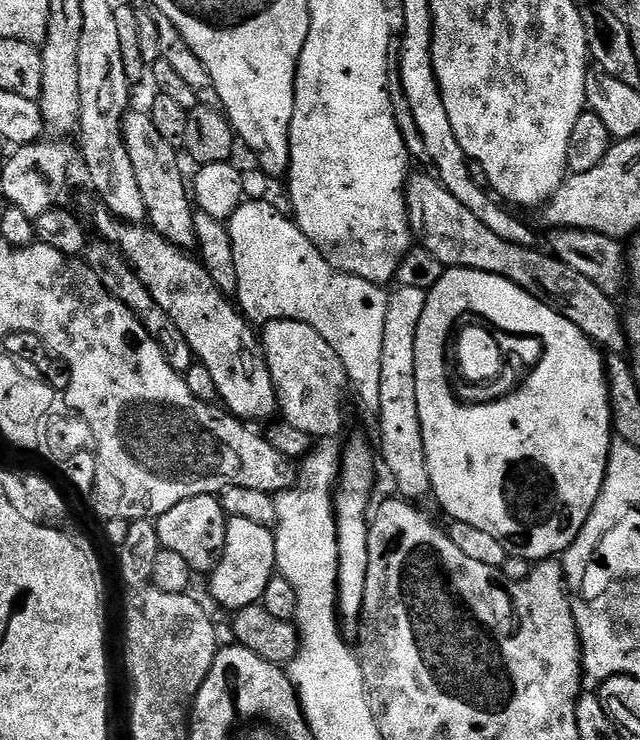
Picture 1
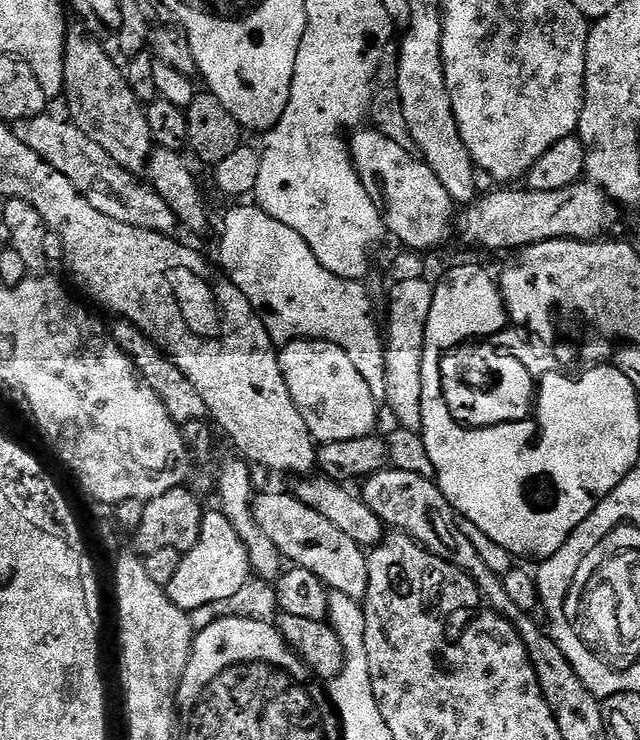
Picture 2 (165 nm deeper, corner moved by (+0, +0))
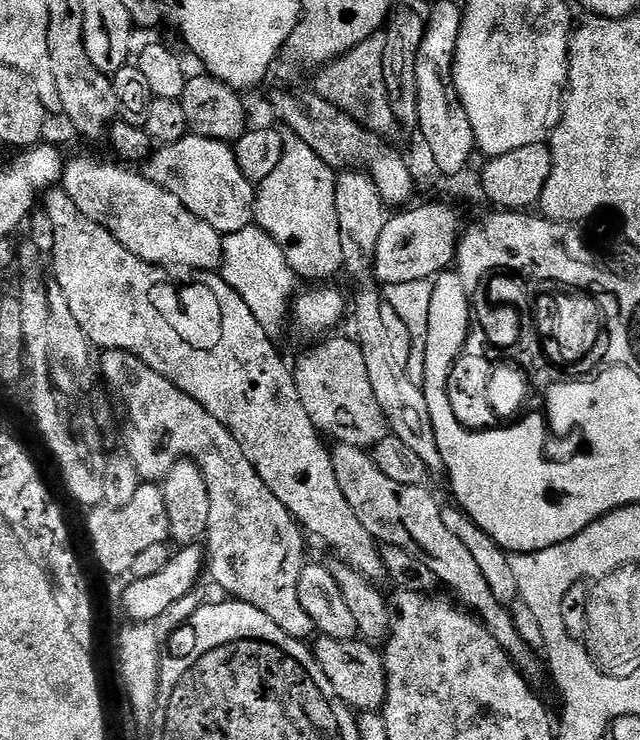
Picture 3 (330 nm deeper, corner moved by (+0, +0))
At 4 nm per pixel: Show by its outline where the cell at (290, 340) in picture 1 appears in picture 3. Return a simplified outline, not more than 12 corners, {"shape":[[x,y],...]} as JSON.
{"shape":[[355,339],[294,364],[316,431],[361,450],[389,435]]}

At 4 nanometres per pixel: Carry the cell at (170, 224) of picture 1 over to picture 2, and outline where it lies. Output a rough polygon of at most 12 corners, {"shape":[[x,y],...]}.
{"shape":[[69,31],[71,123],[118,166],[147,169],[148,113],[128,77],[84,32]]}

